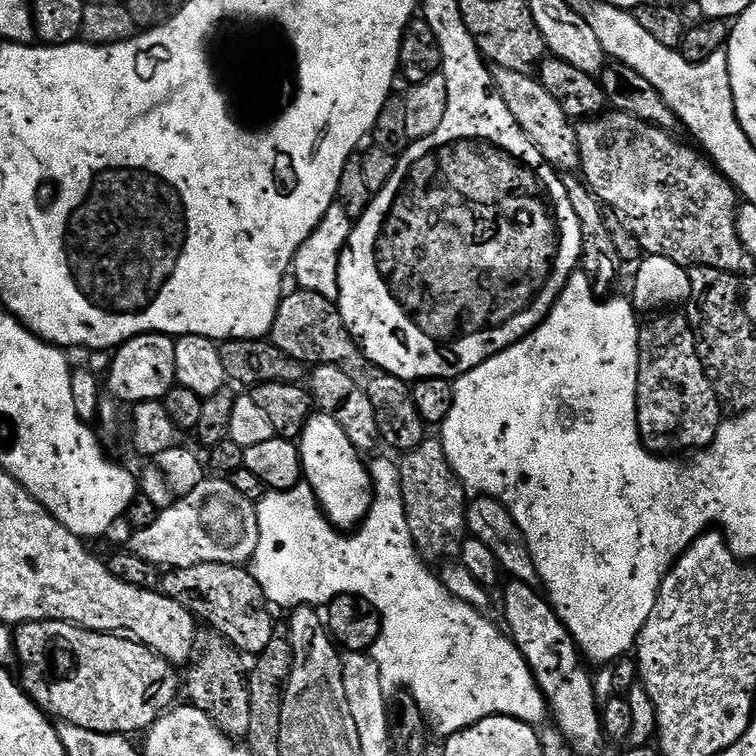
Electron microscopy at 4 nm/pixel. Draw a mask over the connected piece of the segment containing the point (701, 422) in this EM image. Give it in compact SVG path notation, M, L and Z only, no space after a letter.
M668 310L656 314L640 324L640 361L636 364L636 421L644 447L657 454L684 454L680 452L703 450L711 444L722 423L722 405L698 358L696 334L687 315L680 313L679 316L676 312L679 311Z

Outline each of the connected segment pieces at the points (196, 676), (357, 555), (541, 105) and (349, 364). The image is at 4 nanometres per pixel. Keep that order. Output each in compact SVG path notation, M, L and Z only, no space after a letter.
M199 633L196 637L196 655L187 667L187 674L184 674L184 692L190 698L191 707L206 713L228 736L247 737L250 728L250 694L245 657L219 633L205 633Z
M384 460L371 461L370 464L370 491L372 493L372 504L368 508L368 515L360 521L358 527L351 534L345 534L337 529L335 524L331 524L324 511L320 509L320 504L316 496L312 493L312 487L301 482L293 485L292 488L285 489L284 492L269 491L256 504L256 513L258 514L258 544L254 550L250 561L250 571L258 582L262 590L264 599L269 605L285 610L299 608L301 606L326 606L335 596L360 596L366 602L370 602L376 608L376 613L380 615L380 633L375 644L370 649L372 660L378 666L378 672L381 675L381 684L385 690L403 690L409 696L414 698L417 708L420 709L421 717L432 723L434 731L440 735L440 738L453 736L456 732L461 732L463 728L469 728L477 720L487 716L509 716L515 720L521 720L527 724L539 725L539 720L546 716L546 701L541 694L539 686L536 685L536 679L532 673L532 667L524 661L518 646L503 631L496 629L496 624L485 613L476 608L469 608L462 598L456 598L454 594L444 588L439 575L427 568L425 561L419 552L416 551L416 543L412 540L412 531L408 525L408 520L402 514L402 501L400 498L400 478L399 475L392 474L388 476L388 464Z
M492 68L492 77L498 94L502 94L502 102L506 102L506 110L514 114L514 122L522 126L530 142L538 146L538 150L553 168L564 174L575 173L580 166L576 124L572 117L566 114L566 110L558 106L558 98L554 98L554 94L550 94L550 90L546 90L546 86L542 86L535 75L528 75L527 71Z
M293 291L289 296L287 293L276 307L276 317L270 333L272 344L278 346L282 354L290 354L290 358L300 361L305 366L338 366L338 370L342 370L342 374L358 382L362 394L370 398L370 406L374 406L374 414L378 418L380 440L392 448L417 448L426 439L426 423L415 408L409 381L399 380L394 374L374 366L374 362L365 358L363 350L350 334L339 307L333 301L327 300L322 294Z

